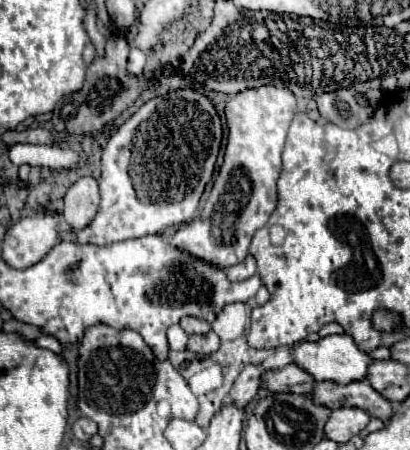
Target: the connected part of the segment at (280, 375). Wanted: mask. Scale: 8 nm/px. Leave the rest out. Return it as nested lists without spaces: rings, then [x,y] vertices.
[[[296,363],[268,371],[262,383],[264,389],[274,393],[302,393],[302,395],[312,395],[314,385],[316,385],[314,377],[308,371],[300,369]]]

